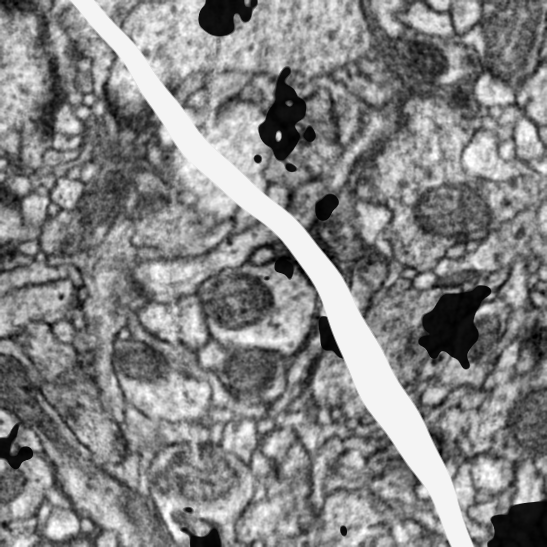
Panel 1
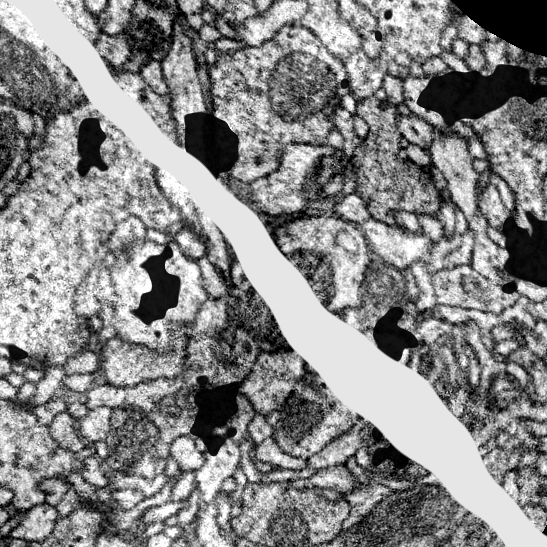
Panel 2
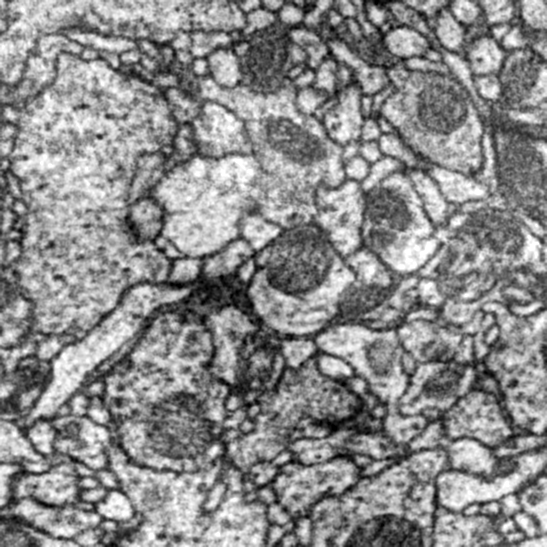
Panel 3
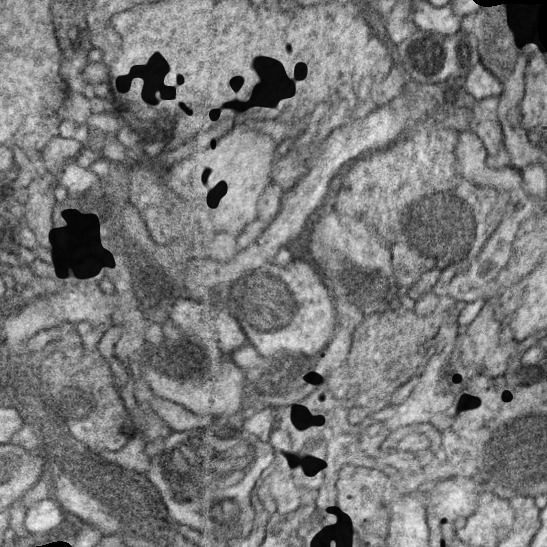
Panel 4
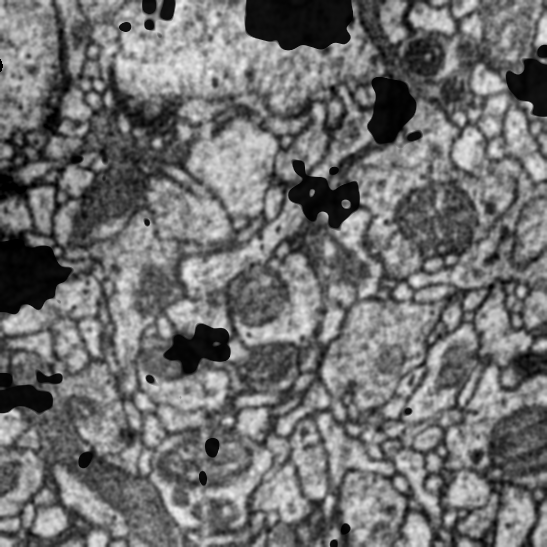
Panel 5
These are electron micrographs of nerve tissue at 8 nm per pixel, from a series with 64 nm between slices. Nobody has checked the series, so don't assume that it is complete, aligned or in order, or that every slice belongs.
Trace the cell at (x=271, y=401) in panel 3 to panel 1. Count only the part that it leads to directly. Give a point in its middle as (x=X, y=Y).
(x=397, y=335)

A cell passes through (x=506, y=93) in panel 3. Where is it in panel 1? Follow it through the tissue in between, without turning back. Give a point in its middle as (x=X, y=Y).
(x=13, y=486)

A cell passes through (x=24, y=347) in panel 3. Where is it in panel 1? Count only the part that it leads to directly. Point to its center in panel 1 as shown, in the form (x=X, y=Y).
(x=385, y=3)

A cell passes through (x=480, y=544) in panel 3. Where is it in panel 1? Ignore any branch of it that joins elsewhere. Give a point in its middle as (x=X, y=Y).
(x=484, y=515)

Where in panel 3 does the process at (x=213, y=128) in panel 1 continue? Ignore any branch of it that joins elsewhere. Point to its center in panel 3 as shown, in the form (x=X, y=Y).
(x=204, y=201)

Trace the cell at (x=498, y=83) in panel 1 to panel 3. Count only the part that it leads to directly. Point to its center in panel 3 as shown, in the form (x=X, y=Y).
(x=42, y=436)

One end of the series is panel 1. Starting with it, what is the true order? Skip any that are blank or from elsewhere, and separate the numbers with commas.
1, 5, 4, 2, 3

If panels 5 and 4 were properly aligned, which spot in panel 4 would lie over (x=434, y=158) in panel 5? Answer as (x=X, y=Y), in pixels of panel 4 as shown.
(x=435, y=164)

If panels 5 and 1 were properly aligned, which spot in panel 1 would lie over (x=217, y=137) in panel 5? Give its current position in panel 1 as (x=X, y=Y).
(x=220, y=125)

